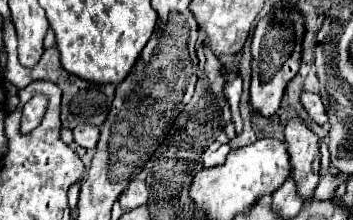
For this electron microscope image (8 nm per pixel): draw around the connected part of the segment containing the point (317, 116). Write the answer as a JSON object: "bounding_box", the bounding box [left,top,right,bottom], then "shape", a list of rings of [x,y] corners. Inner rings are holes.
{"bounding_box":[300,93,328,125],"shape":[[[302,93],[300,103],[302,103],[302,107],[304,107],[306,113],[308,113],[308,117],[310,117],[314,123],[324,125],[324,123],[328,121],[326,111],[324,111],[324,105],[322,105],[318,93]]]}

